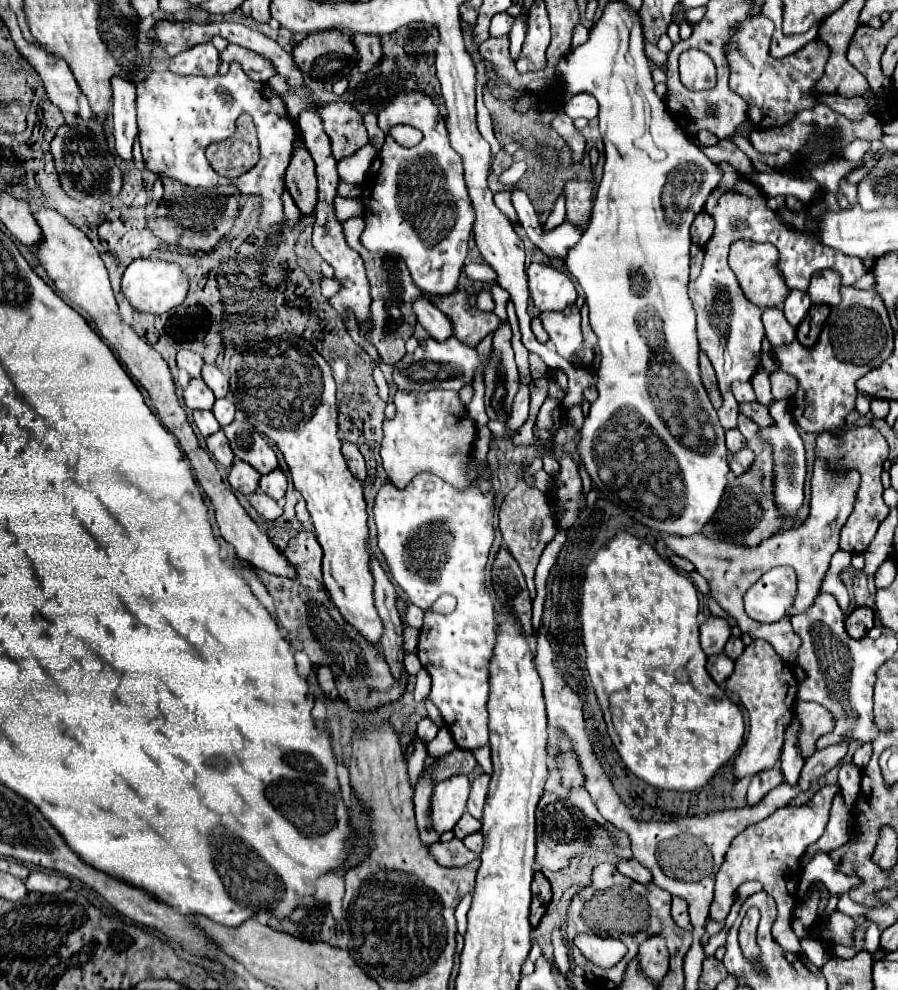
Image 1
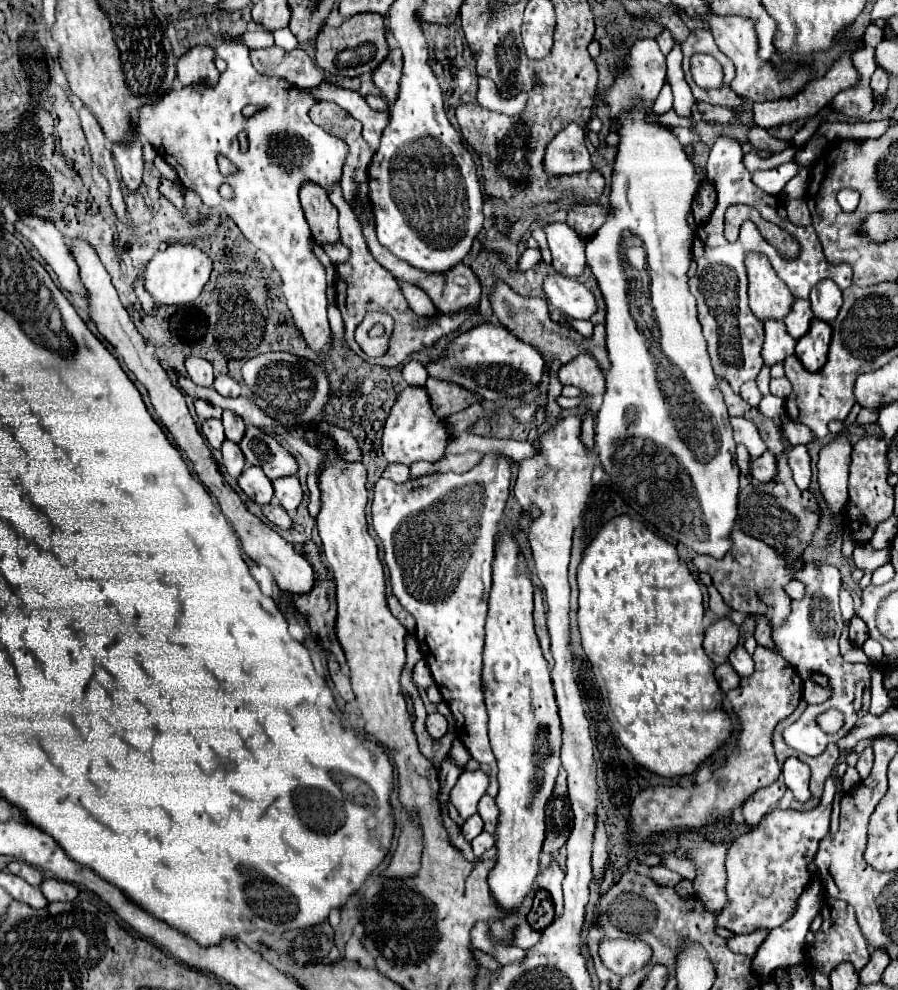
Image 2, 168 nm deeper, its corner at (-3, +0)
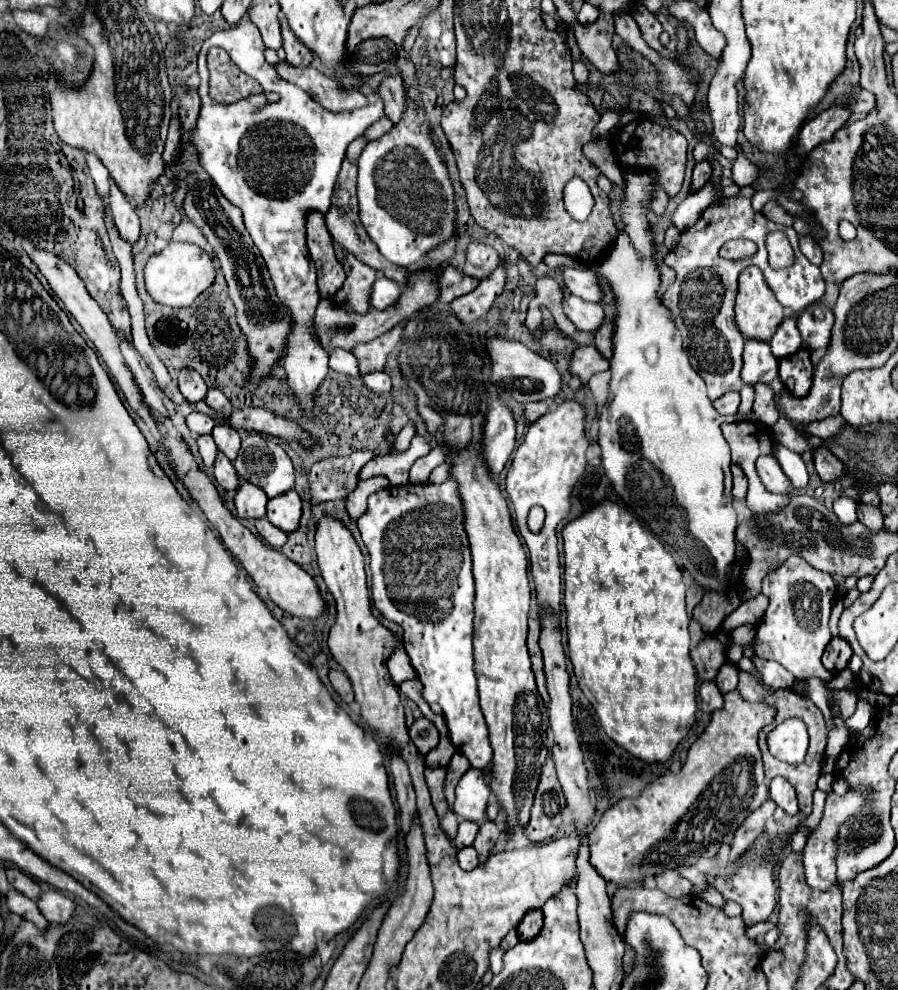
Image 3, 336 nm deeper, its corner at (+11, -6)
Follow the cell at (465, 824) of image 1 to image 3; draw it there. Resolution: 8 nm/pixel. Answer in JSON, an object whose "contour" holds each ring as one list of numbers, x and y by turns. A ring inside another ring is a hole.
{"contour":[[462,821,460,827,458,827,458,835,456,835,456,839,454,839,456,847,458,847,458,849,464,849,464,847,472,845,474,839,476,839,478,829,480,829,478,823,474,823,474,821]]}

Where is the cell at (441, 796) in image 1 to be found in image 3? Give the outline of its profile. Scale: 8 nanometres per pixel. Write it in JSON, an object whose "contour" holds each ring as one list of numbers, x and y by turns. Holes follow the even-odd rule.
{"contour":[[468,769,460,783,456,785,454,813,462,819,482,823,486,819,486,805,490,797,490,787,484,781,480,769]]}

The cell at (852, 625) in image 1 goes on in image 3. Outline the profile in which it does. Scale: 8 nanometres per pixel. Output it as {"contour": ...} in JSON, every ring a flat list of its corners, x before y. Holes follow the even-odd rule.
{"contour":[[834,637,834,639,828,643,826,651,824,651,822,663,824,663,824,667,826,667,832,675,838,675,838,673,846,667,846,663,848,663,850,657,852,657,852,647,848,645,848,641,844,641,842,637]]}

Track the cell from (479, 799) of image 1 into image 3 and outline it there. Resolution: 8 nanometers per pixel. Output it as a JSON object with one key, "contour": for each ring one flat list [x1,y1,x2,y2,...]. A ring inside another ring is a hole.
{"contour":[[492,821,480,825,480,833,476,835,476,841,474,841,474,849,478,851,480,865,486,863,486,859,488,859,488,855,490,855,490,849,494,847,498,835,500,835,500,829,498,829]]}

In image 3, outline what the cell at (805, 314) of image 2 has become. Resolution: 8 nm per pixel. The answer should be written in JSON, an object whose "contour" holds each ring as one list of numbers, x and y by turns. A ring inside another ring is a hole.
{"contour":[[786,317,782,325,778,327,776,335,770,339,770,349,776,359,790,357,802,349,800,331,796,329,796,321,792,317]]}

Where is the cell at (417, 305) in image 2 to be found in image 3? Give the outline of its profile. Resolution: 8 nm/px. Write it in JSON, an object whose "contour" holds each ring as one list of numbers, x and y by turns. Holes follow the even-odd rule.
{"contour":[[378,275,378,279,372,285,372,295,370,295,370,307,372,309,384,309,384,305,392,305,400,297,400,285,384,275]]}

